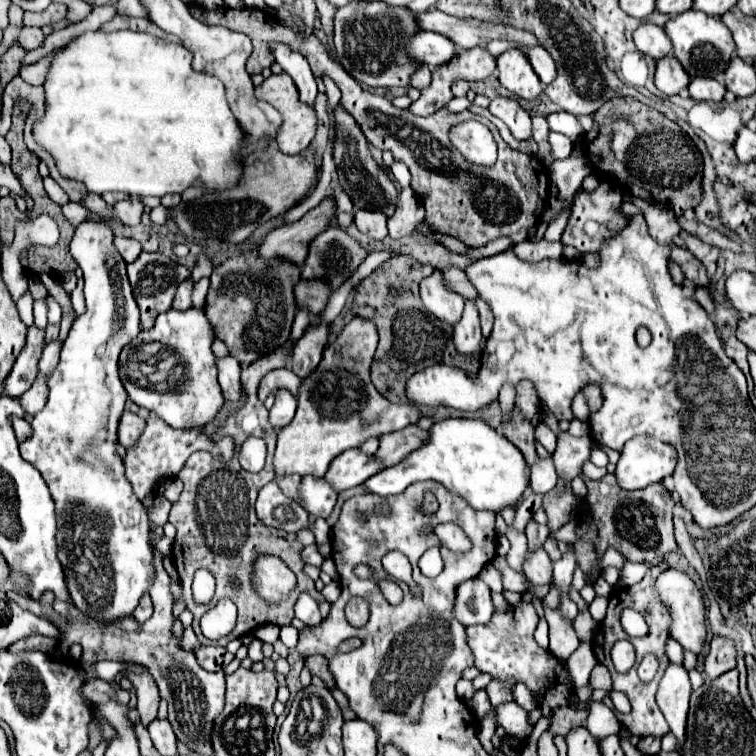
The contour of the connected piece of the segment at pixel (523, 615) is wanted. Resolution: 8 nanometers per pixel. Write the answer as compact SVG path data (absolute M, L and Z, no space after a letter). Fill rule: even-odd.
M520 602L514 608L508 606L506 612L494 612L492 620L482 626L470 626L466 628L468 634L468 646L474 654L474 666L480 672L490 674L492 678L498 678L502 682L514 680L514 682L524 682L528 690L534 694L538 700L538 706L542 710L542 716L550 720L548 732L552 736L566 736L570 728L584 726L588 718L588 710L576 710L570 704L572 690L556 690L556 688L572 688L570 674L566 666L558 660L552 658L552 654L544 648L540 648L534 640L534 630L538 626L538 614L532 606L532 602Z

